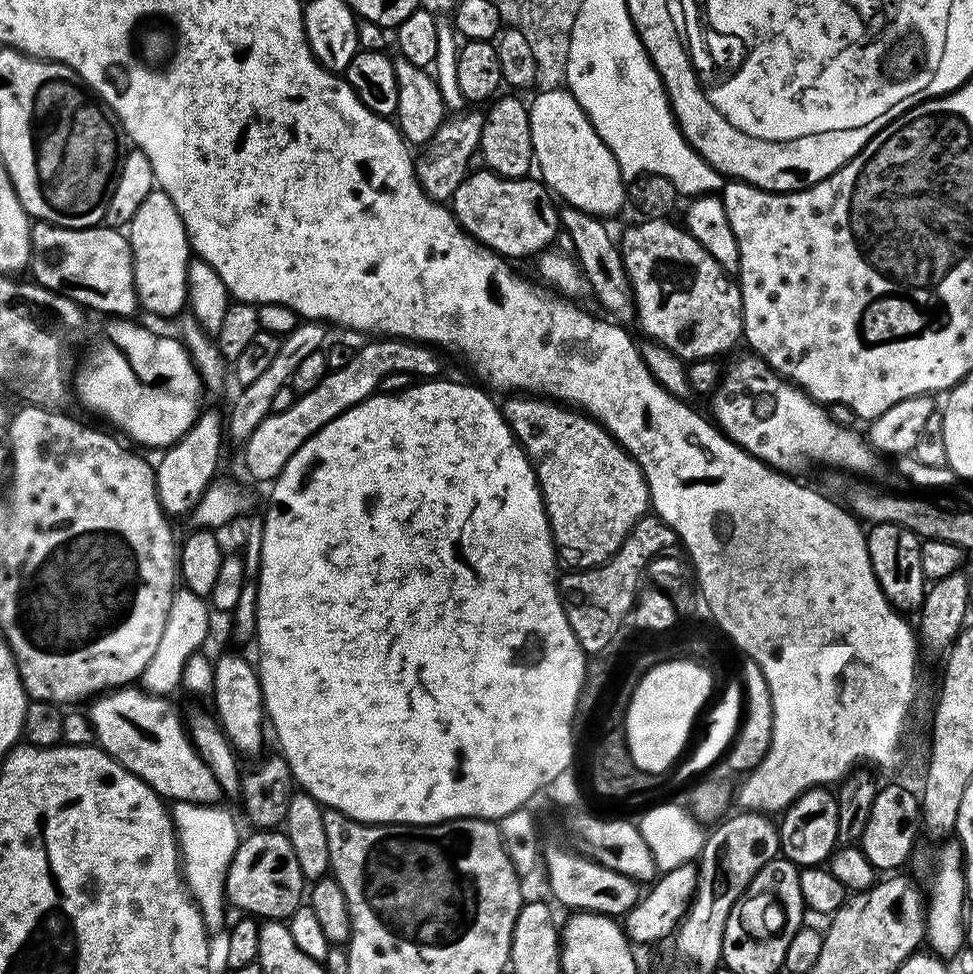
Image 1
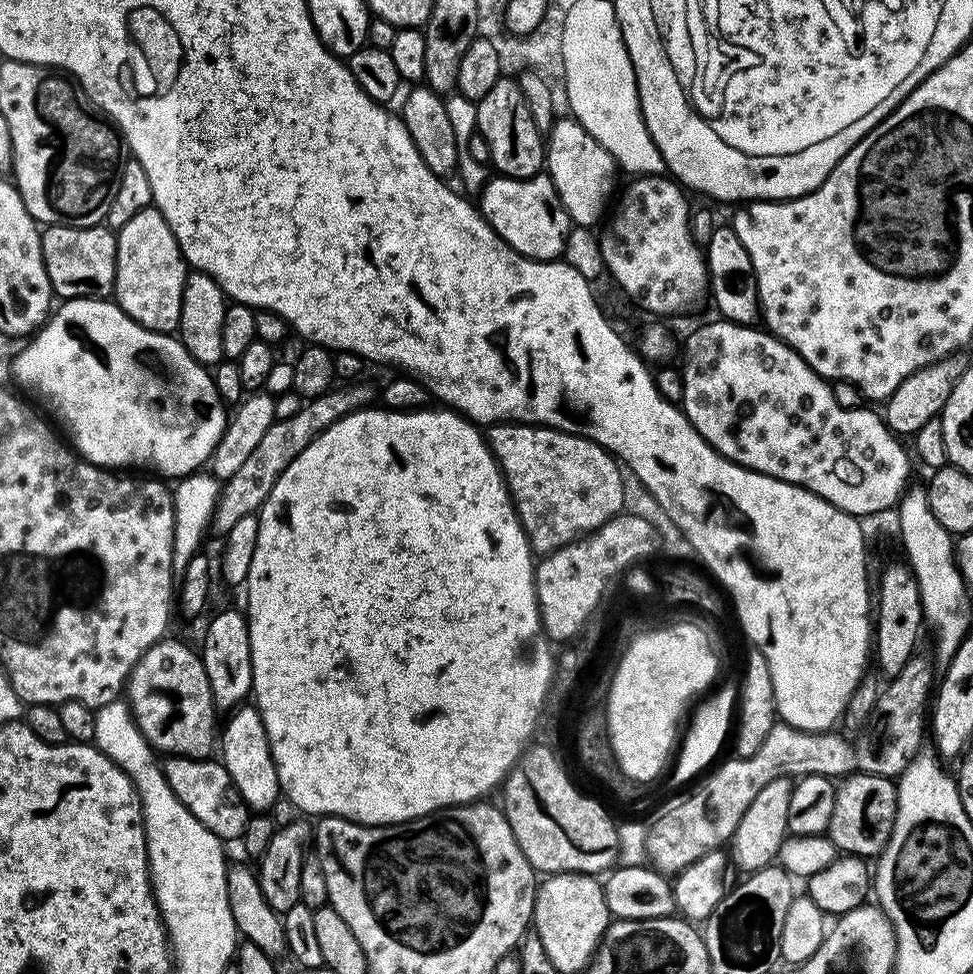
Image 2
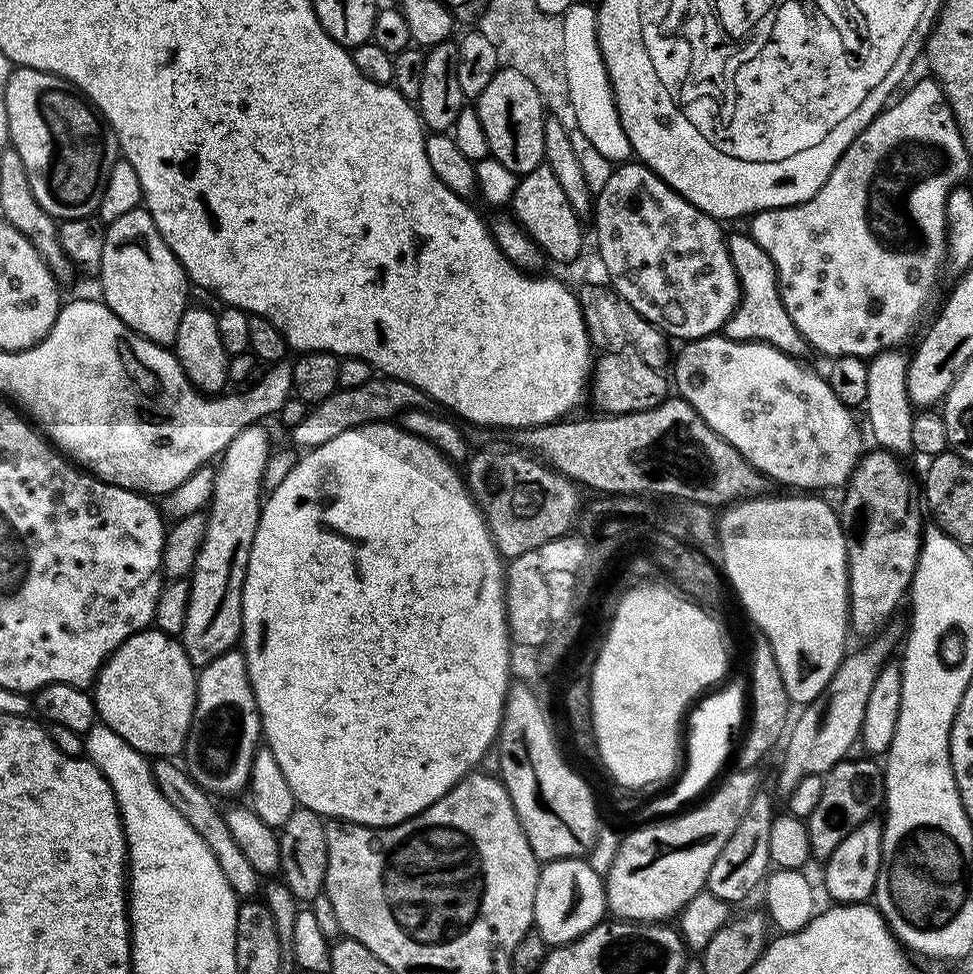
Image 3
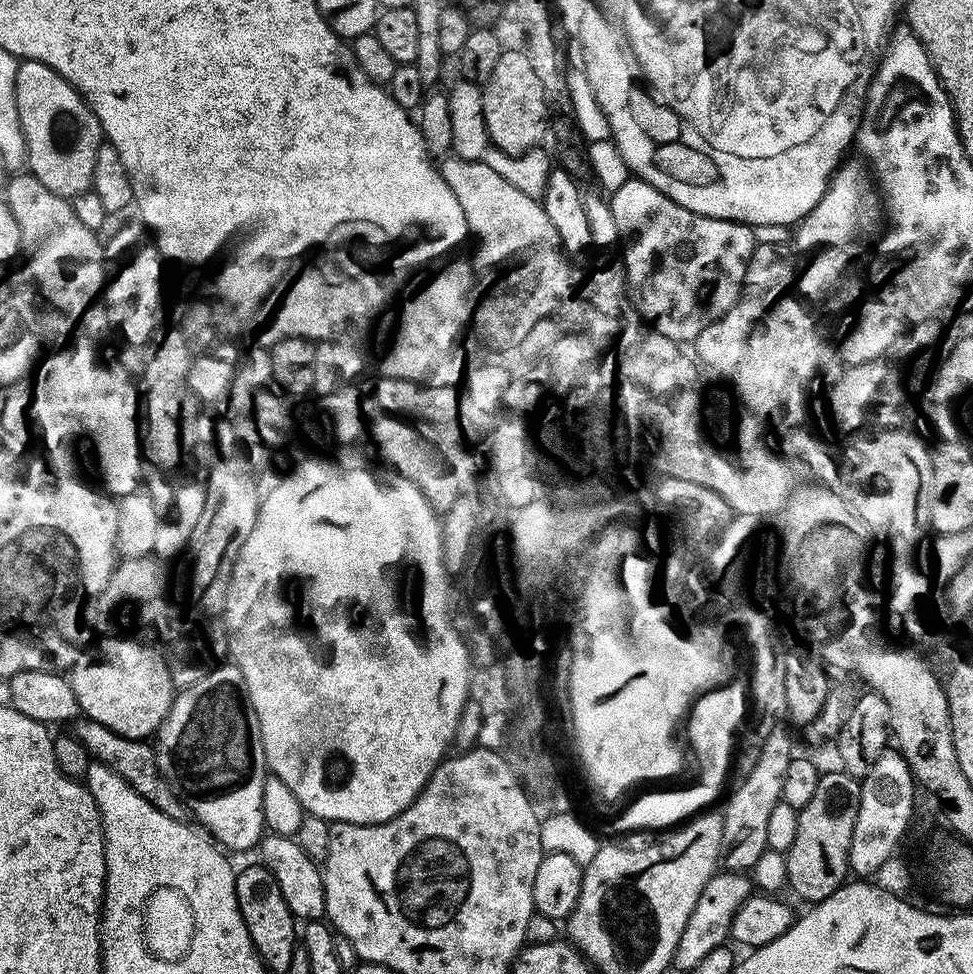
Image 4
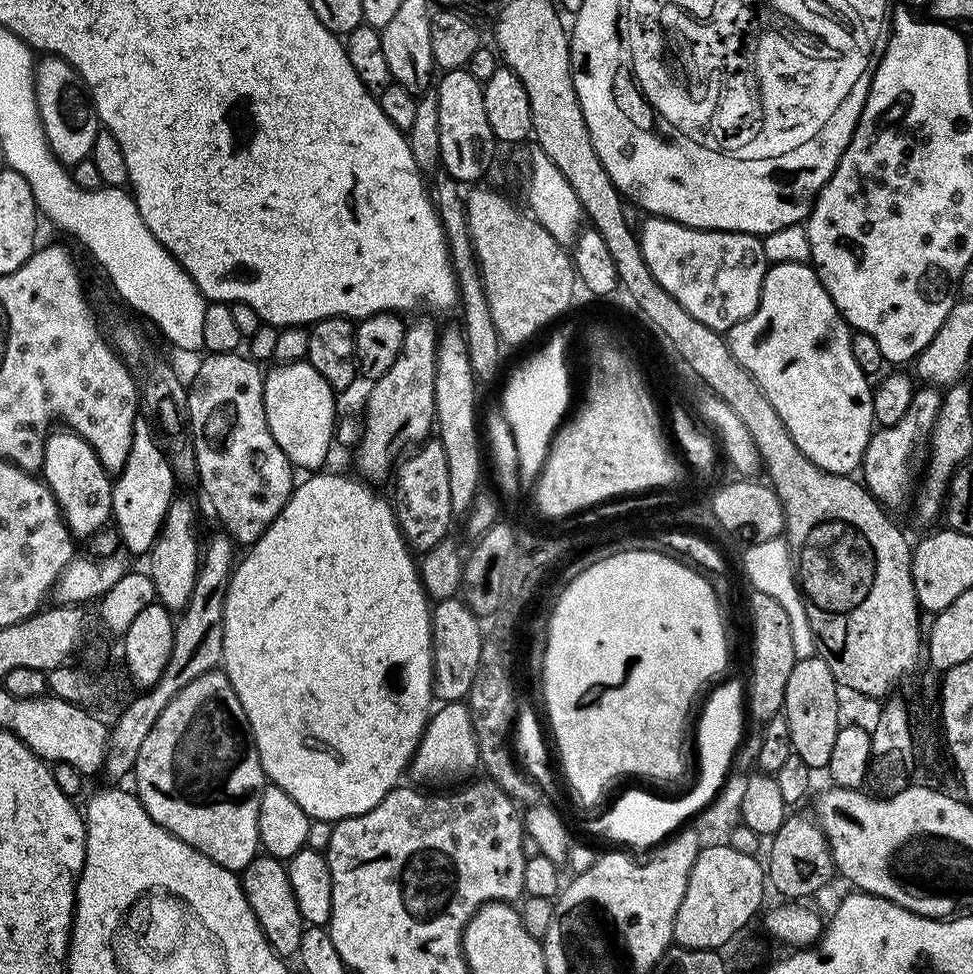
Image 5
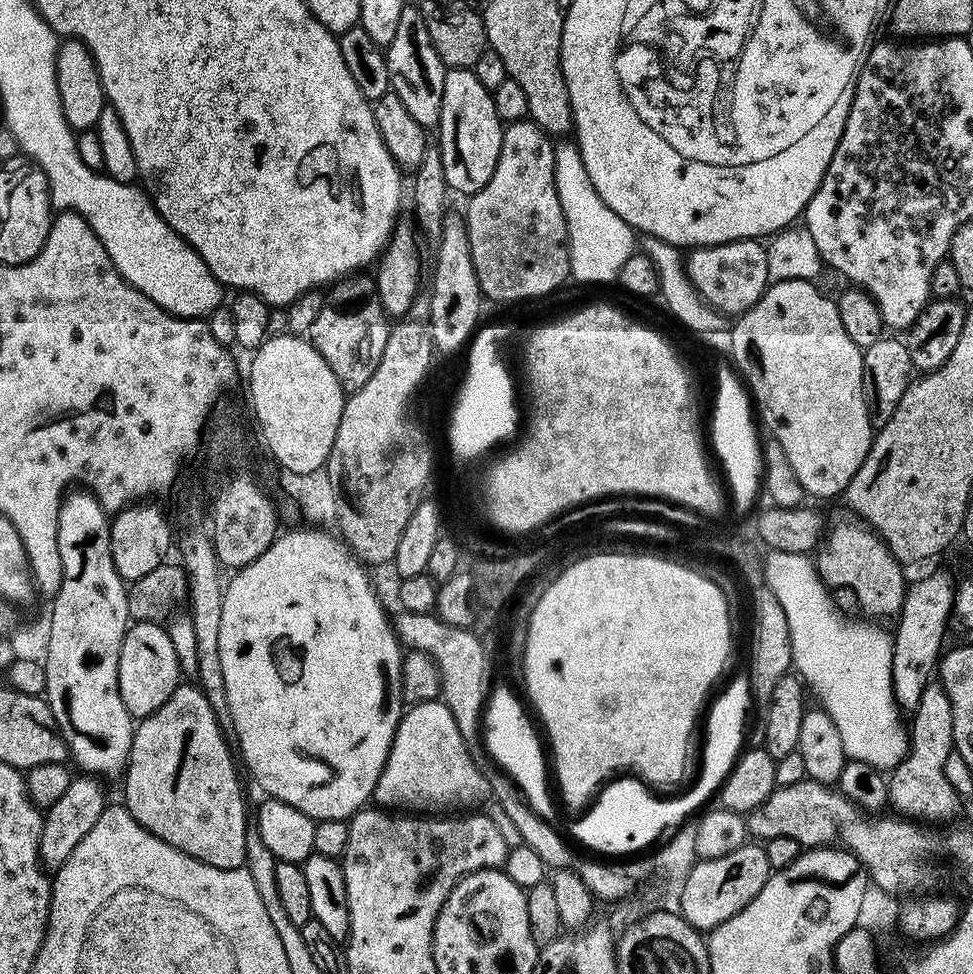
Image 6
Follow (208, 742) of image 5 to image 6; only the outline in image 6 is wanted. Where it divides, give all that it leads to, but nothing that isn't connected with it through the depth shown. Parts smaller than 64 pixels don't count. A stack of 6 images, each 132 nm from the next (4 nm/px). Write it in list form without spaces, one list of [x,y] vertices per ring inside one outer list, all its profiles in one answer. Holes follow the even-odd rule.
[[[188,682],[181,683],[180,687],[176,688],[174,690],[174,694],[170,694],[170,698],[168,701],[166,701],[158,710],[154,710],[154,714],[150,714],[149,716],[143,717],[135,725],[135,732],[133,734],[133,742],[132,742],[132,749],[129,751],[129,756],[128,756],[128,762],[127,762],[127,769],[123,773],[122,776],[122,781],[124,780],[124,800],[123,803],[126,805],[128,809],[128,813],[131,814],[133,821],[138,825],[139,823],[141,824],[142,827],[145,828],[146,831],[149,832],[150,835],[152,836],[157,836],[159,843],[161,845],[166,845],[169,844],[170,846],[174,846],[177,848],[178,851],[184,852],[186,855],[188,855],[190,858],[194,858],[198,862],[206,862],[210,866],[214,866],[215,868],[221,868],[222,870],[234,870],[235,868],[243,868],[245,867],[245,860],[247,858],[246,856],[246,836],[248,829],[250,827],[250,808],[248,812],[248,804],[246,801],[244,801],[244,788],[242,785],[240,785],[240,776],[238,773],[236,773],[236,764],[237,761],[234,759],[234,752],[233,749],[230,747],[228,749],[228,744],[226,741],[224,741],[224,728],[222,727],[222,724],[219,720],[216,719],[216,714],[214,710],[210,706],[210,702],[207,701],[207,698],[204,696],[203,692],[201,692],[200,688],[197,687],[195,683],[188,684]]]

